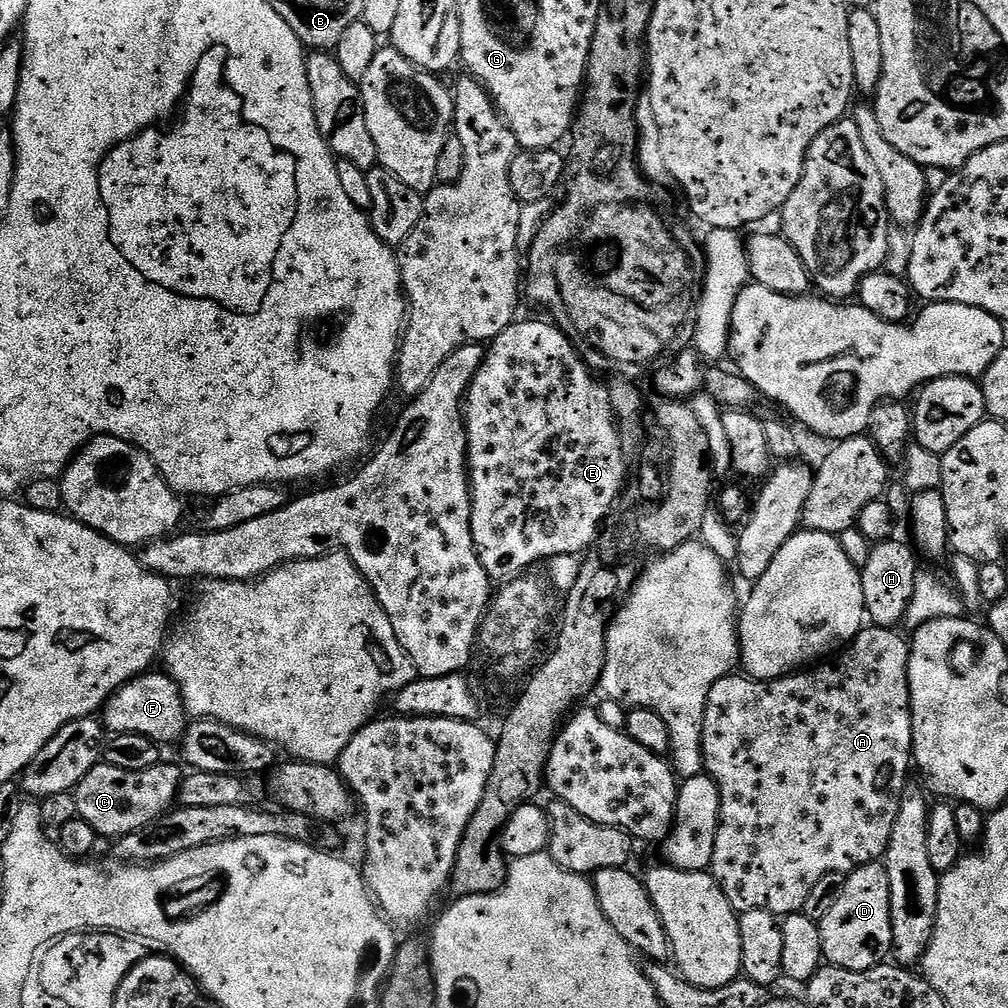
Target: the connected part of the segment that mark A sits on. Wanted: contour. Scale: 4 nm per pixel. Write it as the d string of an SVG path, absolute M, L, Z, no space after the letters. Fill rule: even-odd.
M865 626L853 638L851 644L847 645L846 650L819 666L797 670L789 675L779 676L777 680L753 680L744 674L729 674L714 682L702 722L704 772L716 783L720 795L720 825L714 838L714 858L710 871L722 894L726 894L730 906L735 908L737 913L766 910L777 918L799 913L810 894L810 889L821 878L826 878L826 874L853 872L863 864L879 861L887 852L890 830L894 830L894 822L898 818L900 797L904 795L905 787L909 783L908 764L910 768L913 763L912 699L908 685L910 644L898 633L899 631L890 628Z

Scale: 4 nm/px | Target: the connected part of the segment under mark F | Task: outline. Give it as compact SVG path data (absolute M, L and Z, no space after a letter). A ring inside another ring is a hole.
M149 670L143 676L136 676L129 684L124 684L102 709L102 723L109 733L120 735L142 735L159 746L175 745L183 736L190 723L184 710L184 699L180 687L172 677L163 671Z

